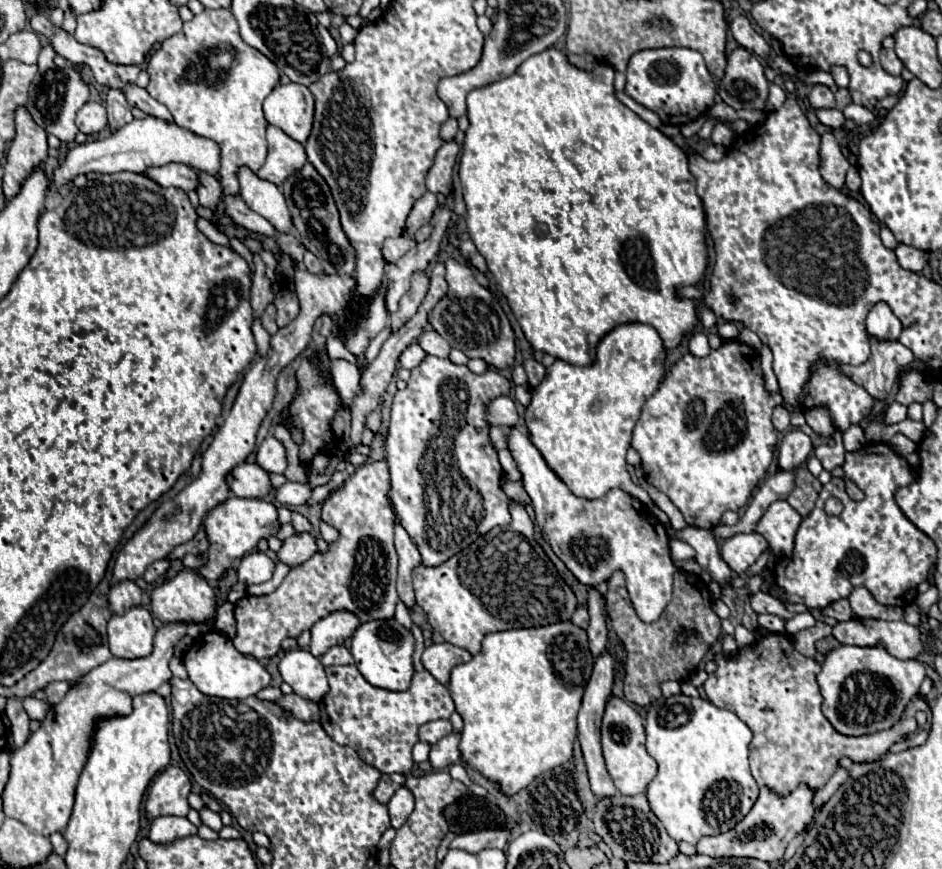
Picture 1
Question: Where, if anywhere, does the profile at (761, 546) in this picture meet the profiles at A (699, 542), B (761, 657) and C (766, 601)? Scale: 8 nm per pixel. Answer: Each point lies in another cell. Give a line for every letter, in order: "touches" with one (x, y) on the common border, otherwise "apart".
A: touches (724, 560)
B: apart
C: apart

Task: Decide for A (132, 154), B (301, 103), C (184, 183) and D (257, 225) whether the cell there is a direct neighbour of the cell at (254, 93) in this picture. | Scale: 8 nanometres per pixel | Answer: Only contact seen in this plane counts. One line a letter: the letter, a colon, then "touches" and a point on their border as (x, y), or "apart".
A: touches (203, 137)
B: touches (263, 103)
C: apart
D: touches (225, 208)

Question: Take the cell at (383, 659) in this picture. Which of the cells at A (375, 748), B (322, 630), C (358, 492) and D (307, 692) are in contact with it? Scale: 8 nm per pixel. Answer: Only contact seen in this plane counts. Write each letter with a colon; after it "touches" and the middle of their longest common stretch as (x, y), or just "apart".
A: touches (382, 687)
B: touches (355, 629)
C: touches (376, 619)
D: apart

